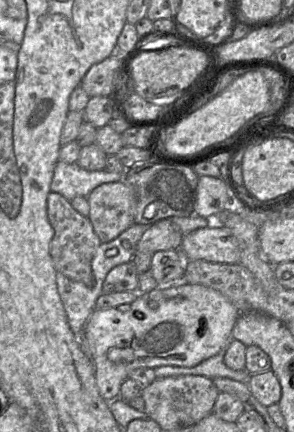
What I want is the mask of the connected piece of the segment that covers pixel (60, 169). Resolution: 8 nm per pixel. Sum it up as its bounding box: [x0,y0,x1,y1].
[50,161,123,200]

